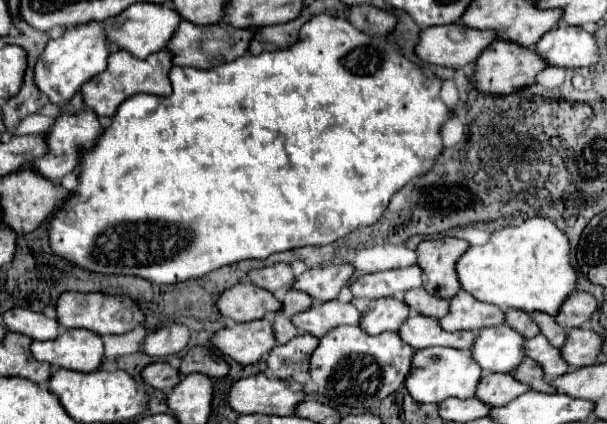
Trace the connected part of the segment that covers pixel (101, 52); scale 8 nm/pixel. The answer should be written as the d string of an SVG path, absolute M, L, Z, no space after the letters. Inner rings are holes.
M90 23L66 29L62 37L48 41L44 53L40 55L34 67L34 83L38 91L50 99L50 103L56 105L66 103L86 81L90 81L94 75L106 69L106 57L108 57L108 45L102 23Z

